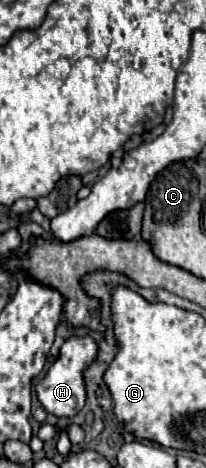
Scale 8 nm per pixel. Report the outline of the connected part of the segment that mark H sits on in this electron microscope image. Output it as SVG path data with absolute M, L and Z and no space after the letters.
M85 336L85 338L69 338L63 348L61 348L61 356L59 360L47 370L45 378L37 382L35 386L35 394L37 400L41 402L41 406L57 416L57 418L73 418L85 404L85 382L83 382L83 370L93 362L93 358L97 356L97 344Z

